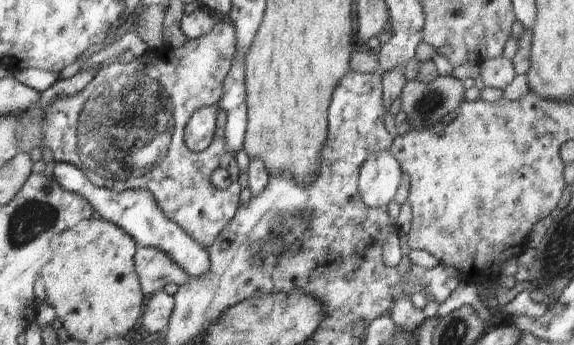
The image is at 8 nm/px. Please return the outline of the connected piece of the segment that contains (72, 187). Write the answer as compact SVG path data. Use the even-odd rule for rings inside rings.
M57 162L54 180L67 192L82 198L100 214L101 219L122 228L137 244L153 247L166 252L166 255L191 278L205 276L211 268L207 250L192 241L173 221L162 214L155 197L145 189L129 189L118 193L113 189L96 187L77 167L69 163Z

